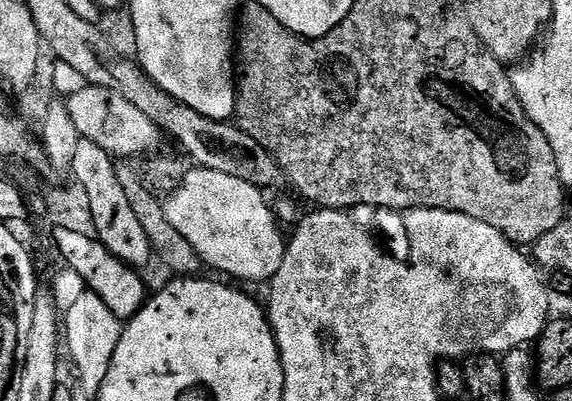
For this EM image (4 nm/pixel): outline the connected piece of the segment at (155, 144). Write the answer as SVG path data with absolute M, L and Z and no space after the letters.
M87 84L81 88L81 92L68 97L66 104L79 137L93 140L93 144L101 144L108 156L114 156L119 160L131 160L134 154L146 156L160 149L161 131L157 124L153 124L149 116L144 116L136 105L109 88Z

